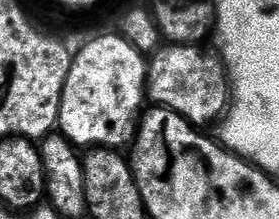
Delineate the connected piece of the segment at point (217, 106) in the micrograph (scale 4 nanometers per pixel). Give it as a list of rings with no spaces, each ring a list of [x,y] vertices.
[[[168,44],[155,51],[150,58],[146,72],[146,92],[148,98],[156,106],[175,110],[183,115],[189,122],[198,127],[214,123],[226,112],[231,99],[231,85],[228,73],[225,70],[224,60],[220,54],[209,52],[201,45],[175,45]]]

